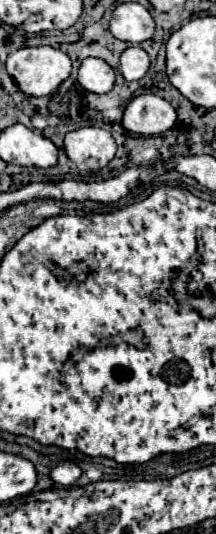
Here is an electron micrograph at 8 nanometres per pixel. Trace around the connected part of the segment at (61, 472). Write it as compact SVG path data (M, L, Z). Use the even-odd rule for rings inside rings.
M61 462L51 470L51 478L61 486L71 486L81 476L81 468L73 462Z

